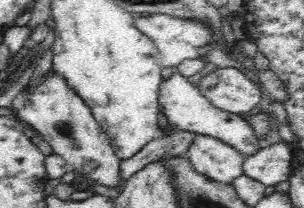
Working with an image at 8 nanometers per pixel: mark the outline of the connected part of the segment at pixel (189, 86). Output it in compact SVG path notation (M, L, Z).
M179 72L172 73L169 78L161 82L159 101L161 111L165 113L165 117L169 121L177 125L178 130L216 137L221 141L228 142L229 145L243 152L245 156L254 154L265 147L265 140L258 139L254 135L252 127L245 121L244 117L215 107L201 94L197 86Z

